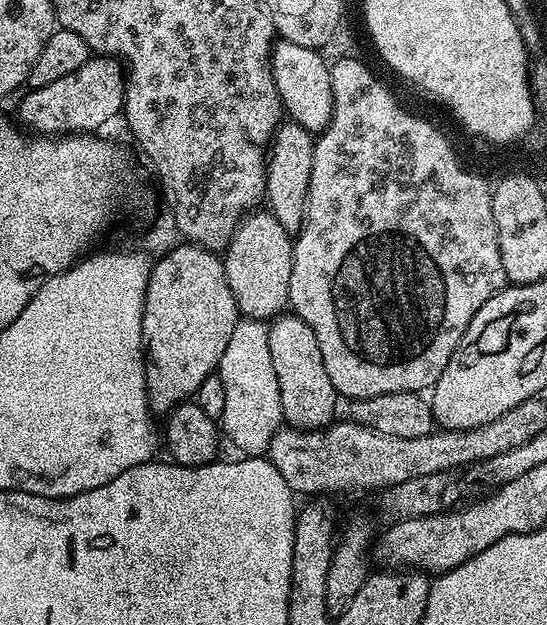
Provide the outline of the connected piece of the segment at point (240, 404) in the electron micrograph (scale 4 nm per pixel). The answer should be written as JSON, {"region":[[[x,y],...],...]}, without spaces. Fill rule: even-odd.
{"region":[[[252,319],[238,320],[231,343],[227,343],[227,351],[223,351],[219,372],[227,394],[223,415],[219,418],[224,436],[225,433],[229,436],[230,443],[241,452],[238,454],[268,454],[271,439],[283,425],[279,379],[275,379],[275,366],[271,364],[269,325]]]}

